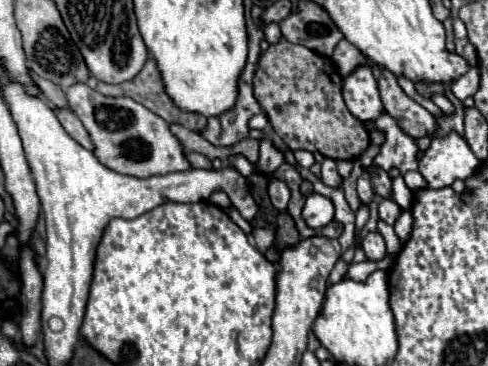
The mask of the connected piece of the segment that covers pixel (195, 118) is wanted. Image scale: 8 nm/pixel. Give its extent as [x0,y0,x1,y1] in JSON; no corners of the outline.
[97,58,207,130]

